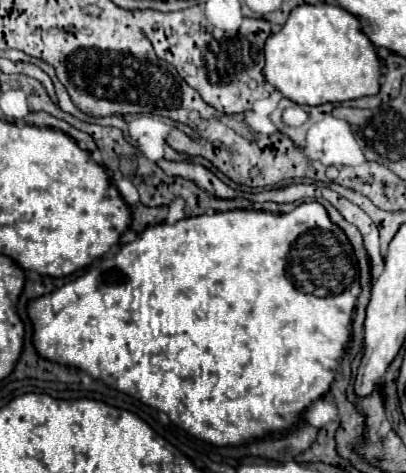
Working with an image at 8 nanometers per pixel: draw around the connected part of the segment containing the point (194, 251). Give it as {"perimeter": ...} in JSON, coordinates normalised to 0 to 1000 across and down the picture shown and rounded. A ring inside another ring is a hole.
{"perimeter":[[[766,425],[727,438],[707,455],[584,442],[554,450],[461,459],[426,476],[367,476],[357,488],[337,497],[333,510],[298,518],[278,543],[259,539],[239,548],[209,581],[190,586],[185,594],[170,594],[165,603],[145,607],[121,624],[101,624],[71,636],[67,666],[81,683],[76,721],[96,755],[145,772],[200,780],[219,797],[254,801],[259,814],[283,818],[288,827],[303,827],[357,856],[416,873],[416,886],[475,924],[505,928],[525,941],[589,941],[648,924],[658,915],[722,903],[736,890],[736,873],[810,827],[810,814],[825,801],[825,780],[835,776],[830,759],[850,746],[850,729],[860,721],[855,691],[865,683],[865,666],[884,619],[884,569],[860,505],[825,471],[815,471],[796,433]]]}

